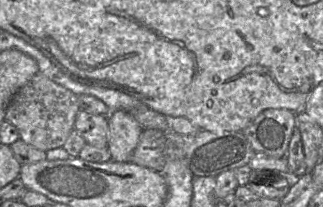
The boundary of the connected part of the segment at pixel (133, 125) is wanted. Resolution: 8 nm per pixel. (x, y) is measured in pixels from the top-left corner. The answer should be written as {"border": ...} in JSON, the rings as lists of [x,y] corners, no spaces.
{"border":[[[116,110],[108,118],[108,144],[111,160],[131,162],[133,151],[139,143],[142,127],[130,112]]]}

